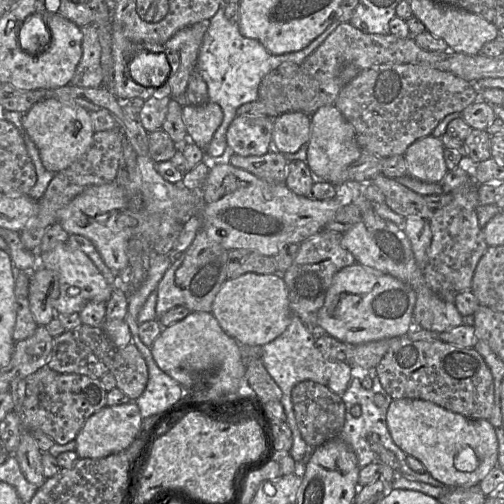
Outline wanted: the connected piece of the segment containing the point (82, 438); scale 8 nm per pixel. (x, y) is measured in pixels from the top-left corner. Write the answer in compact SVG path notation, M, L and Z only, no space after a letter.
M134 401L116 406L105 406L90 416L75 438L79 458L100 459L125 451L140 433L143 418Z

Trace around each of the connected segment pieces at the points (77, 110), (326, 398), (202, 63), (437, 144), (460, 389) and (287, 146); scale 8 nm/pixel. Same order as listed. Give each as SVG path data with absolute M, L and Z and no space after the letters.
M45 97L22 114L23 128L36 145L42 164L48 171L57 173L66 169L91 145L95 133L92 120L89 111L81 106Z
M305 380L292 389L296 422L302 438L311 448L338 437L345 423L345 404L342 397L320 383Z
M222 4L209 20L208 30L203 37L196 64L196 70L207 83L209 101L217 103L223 111L221 125L205 150L206 156L215 159L216 164L230 163L229 157L232 151L226 139L228 127L237 116L237 109L241 105L259 99L259 85L265 75L283 62L301 65L340 24L338 19L332 22L321 35L300 51L274 55L267 51L258 40L244 37L240 33L238 23L229 21L224 15L224 10L225 4Z
M423 137L404 154L409 176L426 183L440 183L448 172L444 145L439 137Z
M403 337L398 341L395 341L384 355L382 360L376 367L378 378L380 379L381 385L384 390L392 397L392 399L422 399L430 401L438 406L441 406L449 411L461 414L470 419L489 419L493 412L494 407L494 382L491 370L485 363L483 357L474 348L457 347L455 345L443 342L442 340L426 341L417 340L413 341L407 337Z
M290 111L273 120L273 145L282 154L292 154L308 144L311 137L311 116L302 111Z

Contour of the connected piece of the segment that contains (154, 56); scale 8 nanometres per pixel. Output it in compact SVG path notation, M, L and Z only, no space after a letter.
M142 51L129 64L132 79L144 87L160 87L167 80L170 70L164 53Z

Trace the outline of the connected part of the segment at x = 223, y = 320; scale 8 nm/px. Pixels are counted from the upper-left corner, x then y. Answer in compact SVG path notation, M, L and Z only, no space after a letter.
M278 271L227 279L213 300L211 313L228 336L249 346L263 346L276 339L287 329L292 317L288 289Z

